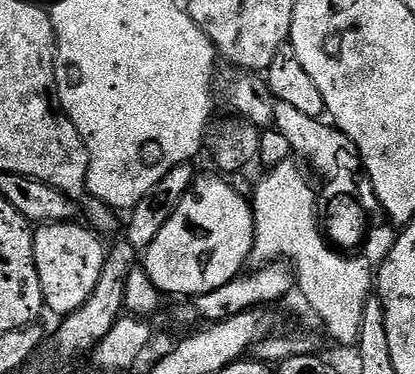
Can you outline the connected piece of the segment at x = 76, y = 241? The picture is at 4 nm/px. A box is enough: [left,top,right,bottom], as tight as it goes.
[34,223,106,319]

